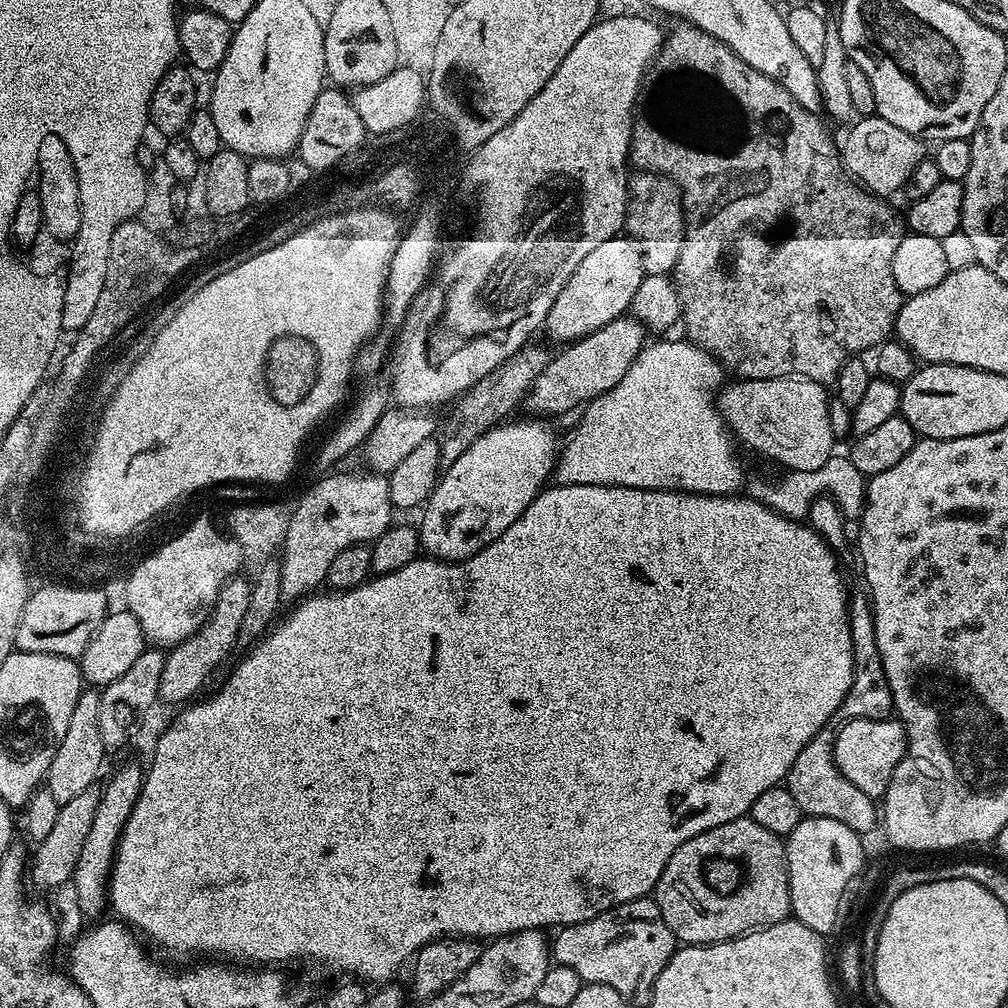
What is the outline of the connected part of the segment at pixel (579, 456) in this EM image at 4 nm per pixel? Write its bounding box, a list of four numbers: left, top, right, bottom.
[554,338,744,496]

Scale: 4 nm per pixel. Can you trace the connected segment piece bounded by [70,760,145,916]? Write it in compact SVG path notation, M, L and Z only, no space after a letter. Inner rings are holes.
M128 760L120 764L103 781L100 788L98 810L94 814L94 823L90 826L90 834L82 845L82 854L78 854L76 868L72 871L70 889L76 895L76 904L88 916L96 916L109 903L108 881L112 870L112 861L116 858L116 849L119 848L124 835L124 824L136 805L140 796L140 788L144 784L145 769L140 768L134 761Z

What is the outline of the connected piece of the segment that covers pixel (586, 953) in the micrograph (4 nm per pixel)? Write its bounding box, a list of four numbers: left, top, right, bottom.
[550,898,677,1006]

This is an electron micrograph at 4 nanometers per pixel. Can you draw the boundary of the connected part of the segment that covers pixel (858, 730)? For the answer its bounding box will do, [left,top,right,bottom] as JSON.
[834,718,908,798]

